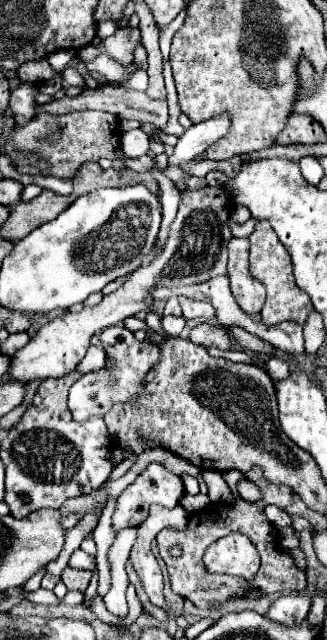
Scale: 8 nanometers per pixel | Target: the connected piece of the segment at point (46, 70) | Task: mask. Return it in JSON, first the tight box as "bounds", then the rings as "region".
{"bounds":[18,60,54,84],"region":[[[38,60],[38,62],[28,62],[22,68],[18,68],[18,76],[22,82],[32,82],[32,84],[44,84],[54,76],[52,66],[48,60]]]}

